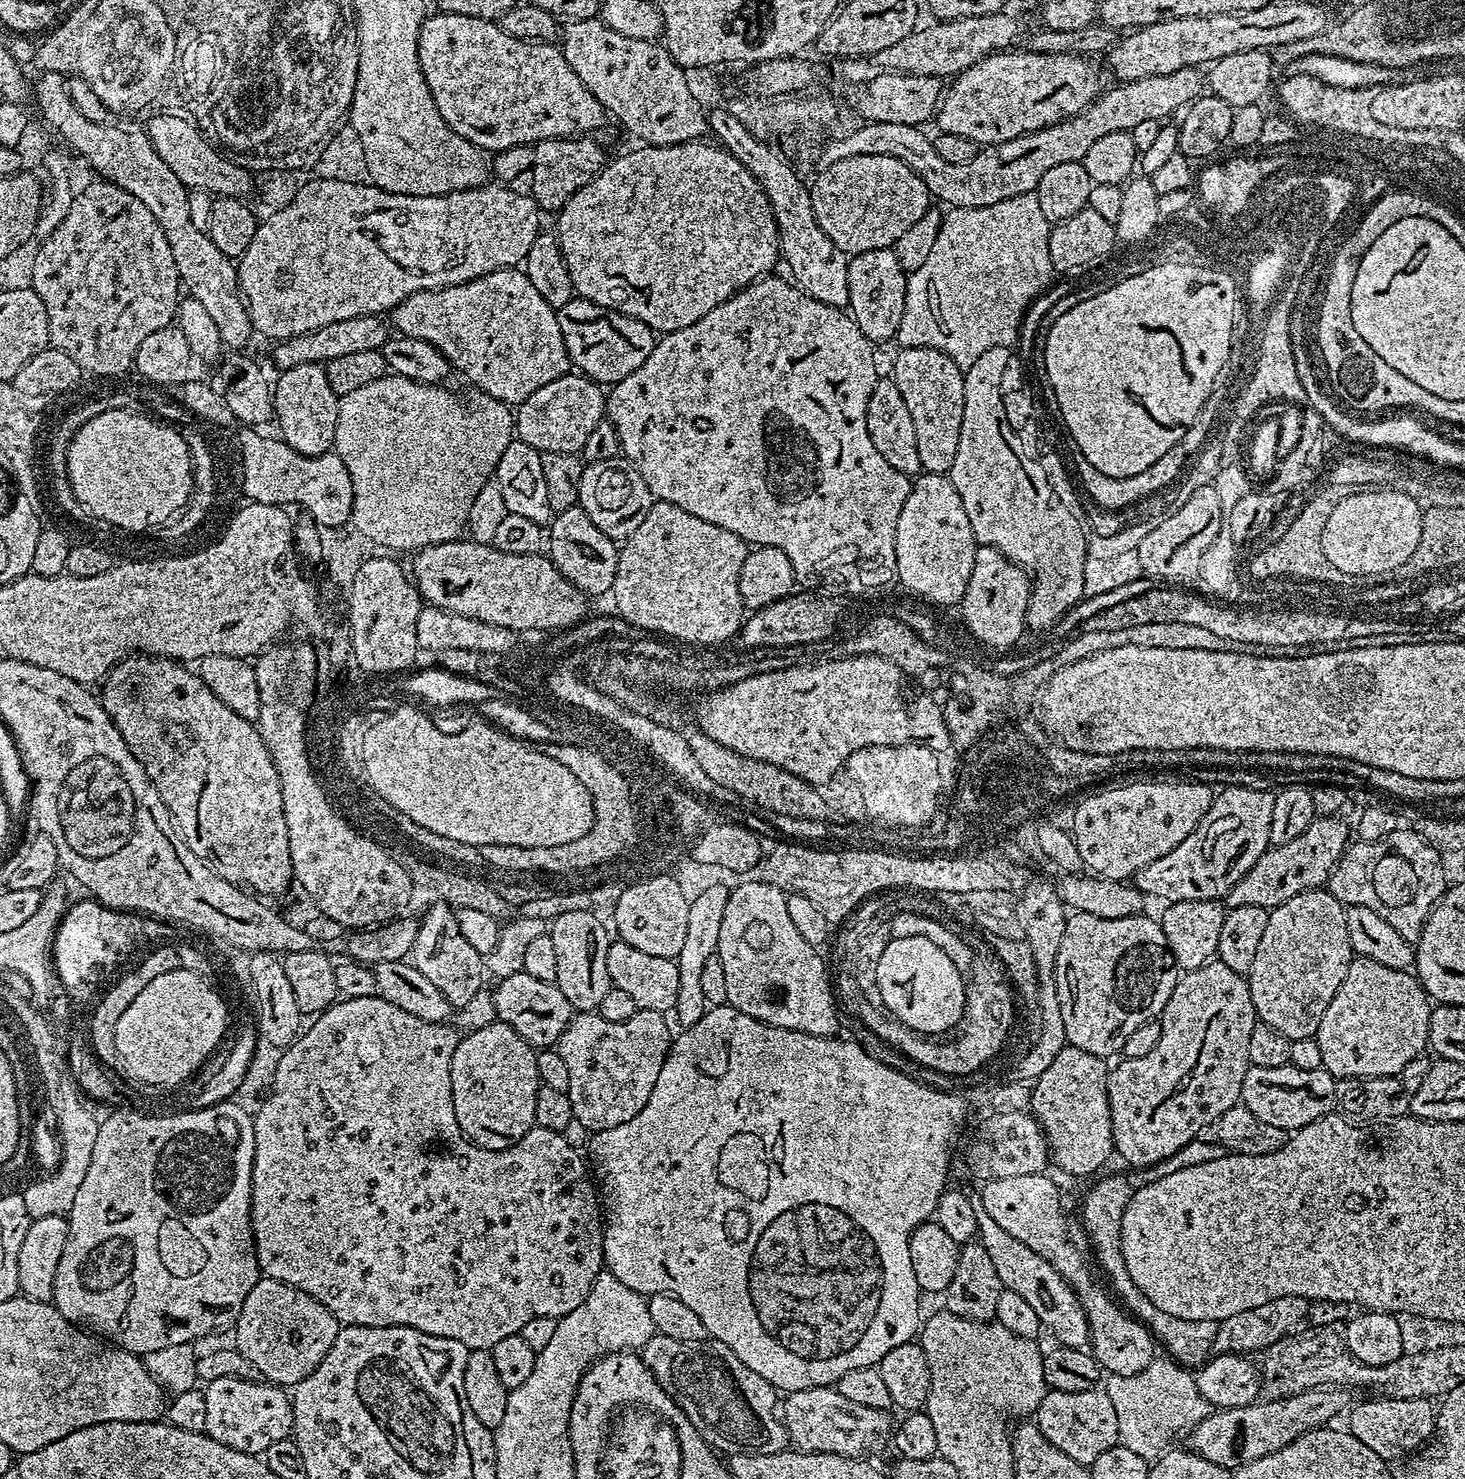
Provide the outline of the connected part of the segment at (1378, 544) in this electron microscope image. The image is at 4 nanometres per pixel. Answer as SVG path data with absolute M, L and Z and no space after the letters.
M1361 490L1339 501L1326 521L1322 534L1322 547L1328 556L1340 564L1340 568L1348 568L1348 572L1367 572L1370 578L1388 574L1388 564L1397 570L1403 569L1411 561L1414 550L1418 550L1418 538L1422 538L1421 501L1410 496L1407 491L1402 492L1374 492L1378 490Z

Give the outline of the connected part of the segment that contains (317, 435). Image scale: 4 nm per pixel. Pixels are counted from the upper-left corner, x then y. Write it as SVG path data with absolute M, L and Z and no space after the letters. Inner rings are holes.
M298 364L283 369L279 375L274 380L274 424L280 427L279 439L304 456L320 456L321 453L329 451L336 443L340 397L330 386L327 371L320 364Z

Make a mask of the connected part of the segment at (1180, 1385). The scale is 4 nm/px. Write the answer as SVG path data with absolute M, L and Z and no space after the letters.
M1161 1356L1153 1362L1144 1373L1135 1377L1125 1377L1116 1373L1109 1373L1105 1377L1105 1395L1113 1403L1114 1410L1117 1411L1118 1432L1121 1448L1133 1451L1142 1458L1150 1458L1157 1461L1160 1454L1169 1449L1171 1440L1185 1428L1193 1425L1195 1421L1206 1418L1206 1414L1211 1412L1211 1404L1200 1394L1196 1386L1193 1373L1183 1365L1177 1364L1175 1360Z

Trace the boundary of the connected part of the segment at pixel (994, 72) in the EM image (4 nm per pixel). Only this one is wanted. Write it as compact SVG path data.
M1005 50L993 56L974 62L966 70L962 70L951 81L952 84L943 89L939 105L934 117L937 129L946 134L962 134L962 138L970 138L977 146L1010 142L1010 138L1018 138L1027 132L1040 130L1060 120L1070 118L1088 107L1102 91L1100 76L1091 64L1087 55L1076 55L1067 50L1054 52L1030 52L1027 50Z

